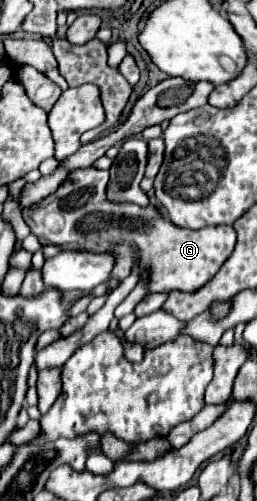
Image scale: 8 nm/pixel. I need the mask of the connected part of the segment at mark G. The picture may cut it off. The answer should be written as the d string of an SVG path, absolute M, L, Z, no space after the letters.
M94 166L70 172L68 180L46 200L40 204L26 208L24 220L32 228L32 234L40 238L42 244L60 244L62 250L90 250L90 252L114 252L116 266L110 278L124 280L130 274L130 268L136 258L140 258L140 272L144 266L150 266L150 292L194 292L200 290L214 274L220 270L224 260L230 256L236 234L232 226L208 226L206 230L182 230L174 226L160 210L154 206L134 206L134 204L112 204L106 200L106 184L108 184L108 170L96 170Z

